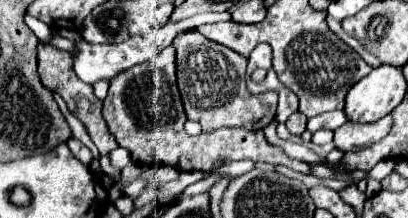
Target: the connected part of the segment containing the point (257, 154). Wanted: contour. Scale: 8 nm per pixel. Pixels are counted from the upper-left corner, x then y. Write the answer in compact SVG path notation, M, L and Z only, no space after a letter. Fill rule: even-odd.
M172 45L162 49L158 57L142 65L134 65L134 69L126 69L118 77L114 77L110 81L108 97L104 99L102 115L108 123L108 129L114 129L112 135L116 137L118 145L128 149L132 159L142 165L178 165L182 171L190 171L190 169L206 171L212 169L212 165L218 159L226 159L226 163L238 159L252 159L252 161L280 163L304 175L312 173L312 167L308 163L290 159L280 147L270 145L262 131L224 127L224 129L214 129L210 133L202 133L198 137L190 137L184 131L186 113L182 109L182 99L176 85L176 57ZM122 97L130 97L130 101L122 105ZM184 137L190 137L192 143L196 141L196 145L188 145L188 139Z

